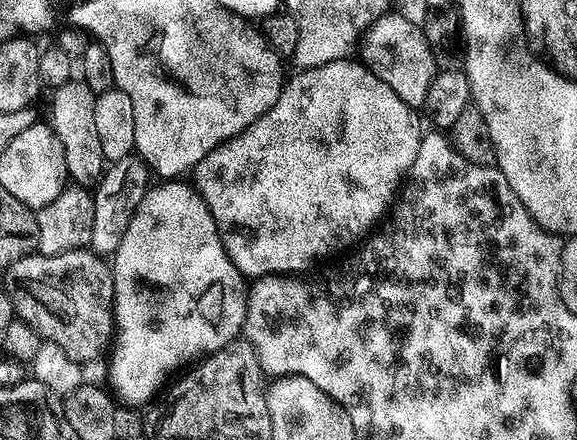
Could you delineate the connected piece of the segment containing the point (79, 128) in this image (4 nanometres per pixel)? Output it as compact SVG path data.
M72 77L61 86L54 88L51 95L51 119L49 126L55 130L61 140L61 149L65 149L65 165L70 182L75 185L98 184L99 176L105 170L105 160L97 138L97 128L93 122L93 105L96 95L79 77Z

